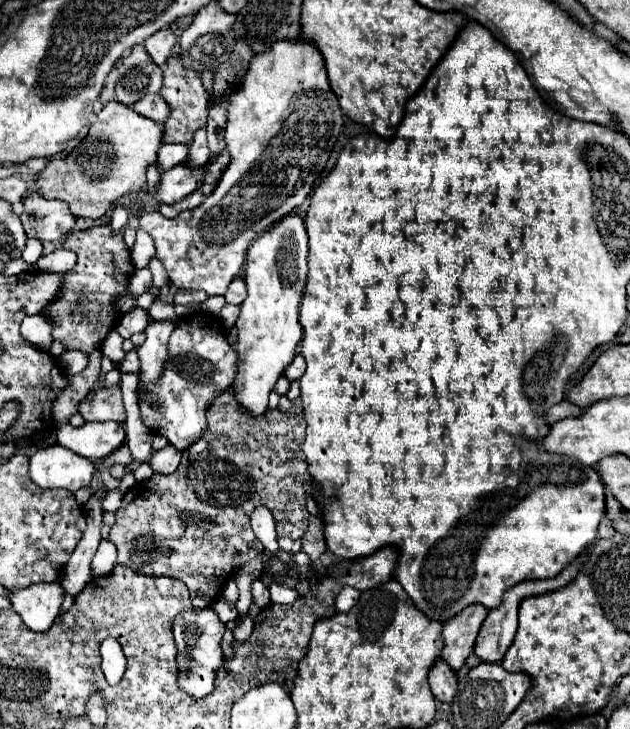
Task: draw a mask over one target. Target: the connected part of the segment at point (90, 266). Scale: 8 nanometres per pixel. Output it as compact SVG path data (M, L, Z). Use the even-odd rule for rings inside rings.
M111 225L93 227L87 231L75 231L67 235L63 247L77 253L77 267L63 275L61 299L49 305L45 313L47 319L53 323L53 337L67 343L69 349L77 349L89 355L89 365L79 373L73 375L71 385L59 395L53 403L53 419L57 425L69 421L73 413L77 413L79 401L93 389L99 379L101 371L101 343L107 333L115 327L117 311L115 311L115 295L119 297L127 285L127 279L133 275L133 265L129 259L129 249L123 243L123 233L113 235Z

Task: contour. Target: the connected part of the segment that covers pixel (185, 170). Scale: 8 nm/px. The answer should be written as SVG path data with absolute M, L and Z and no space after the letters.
M181 163L161 175L157 185L157 197L161 203L177 203L189 193L197 191L201 185L201 171L203 167L189 167L189 163Z

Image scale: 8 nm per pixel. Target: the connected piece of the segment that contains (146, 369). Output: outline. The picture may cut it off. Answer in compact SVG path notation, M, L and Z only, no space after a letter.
M151 321L145 329L145 343L137 349L141 359L141 383L153 383L159 379L167 361L167 339L177 327L175 321Z

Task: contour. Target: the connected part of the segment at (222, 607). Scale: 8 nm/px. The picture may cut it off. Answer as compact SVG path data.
M219 599L217 603L213 603L211 607L215 609L215 613L219 615L219 619L221 619L223 623L227 623L227 621L233 621L233 619L237 617L237 611L233 611L233 607L235 607L235 605L231 605L231 603L223 601L223 599Z

